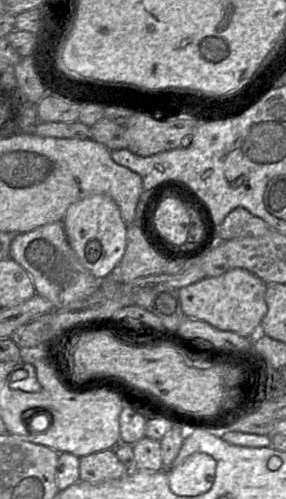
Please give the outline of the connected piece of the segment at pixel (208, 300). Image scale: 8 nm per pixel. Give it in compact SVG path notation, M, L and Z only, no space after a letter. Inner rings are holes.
M234 268L220 276L205 277L180 288L179 297L185 316L205 321L219 330L249 337L258 332L267 313L266 287L267 284L252 272Z

